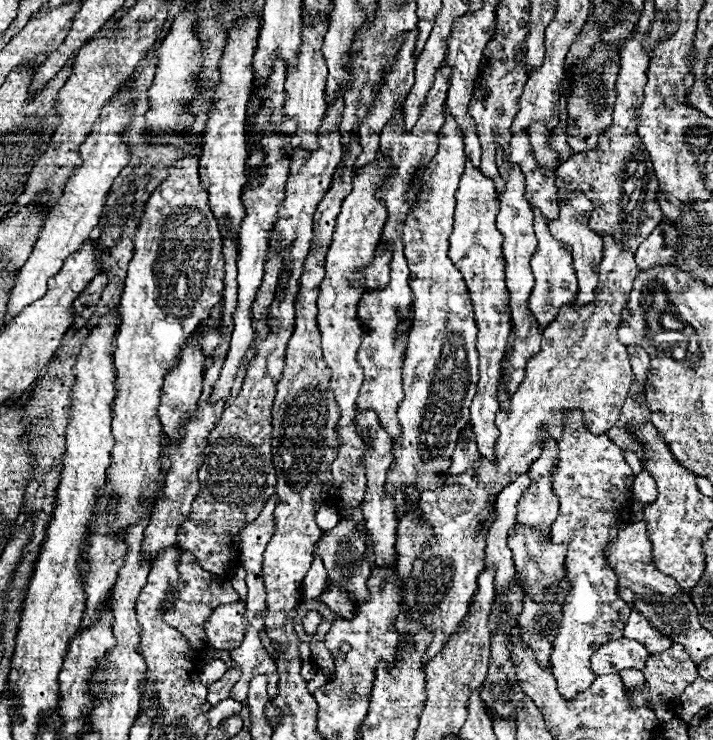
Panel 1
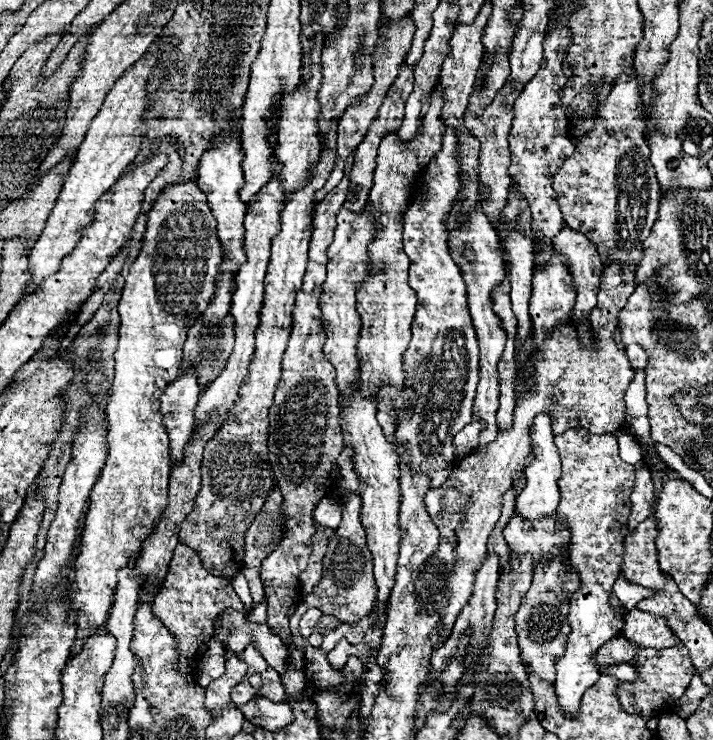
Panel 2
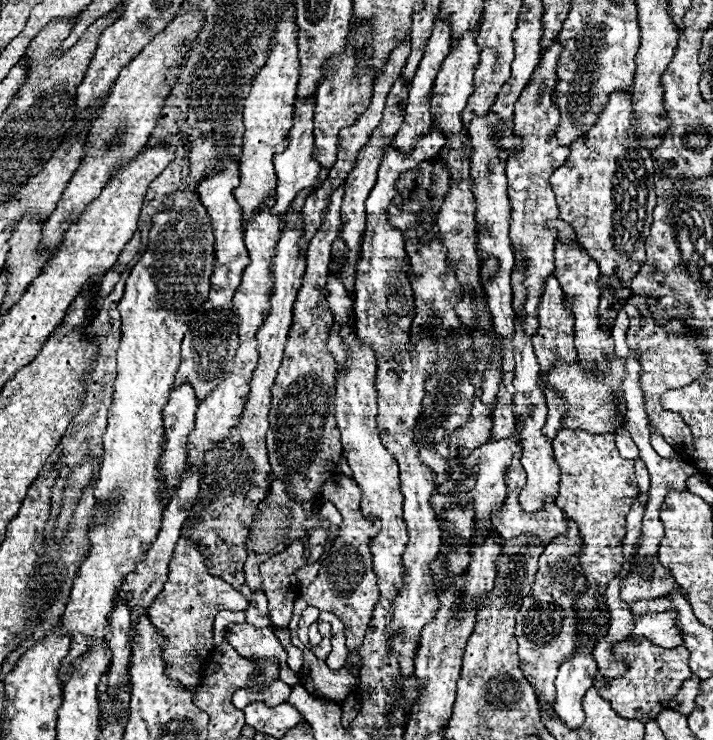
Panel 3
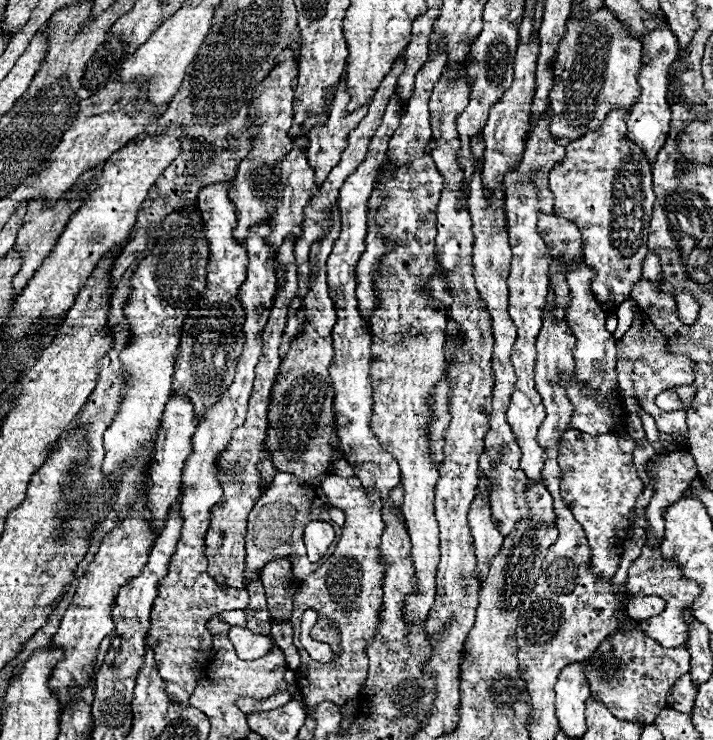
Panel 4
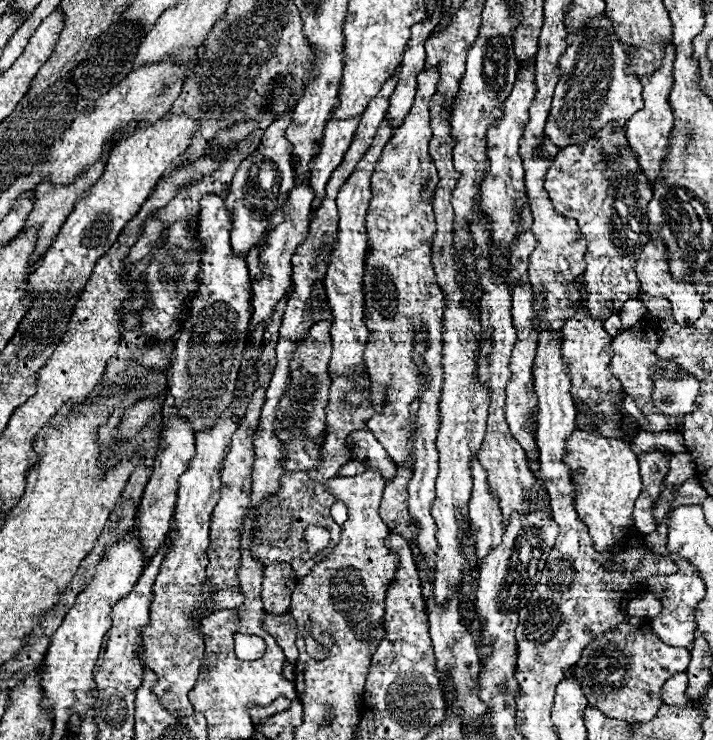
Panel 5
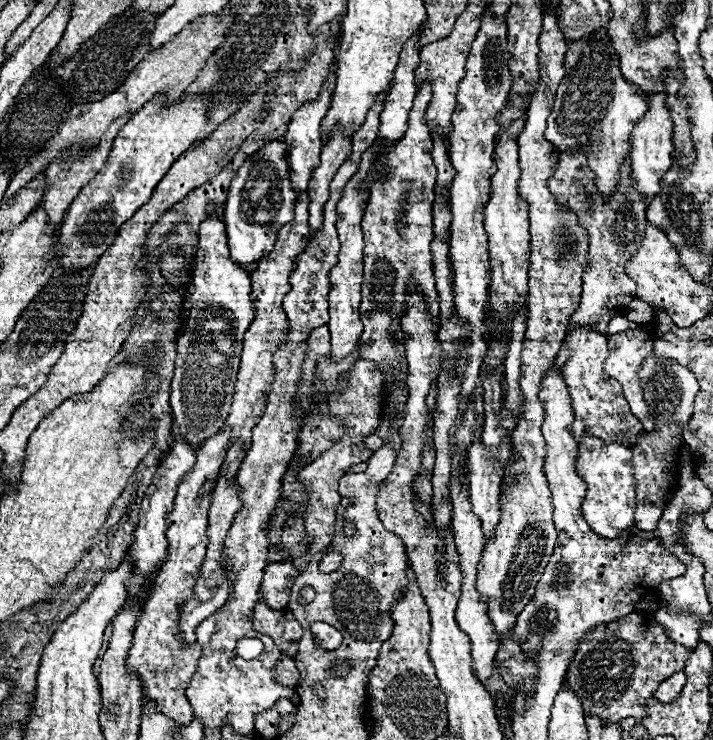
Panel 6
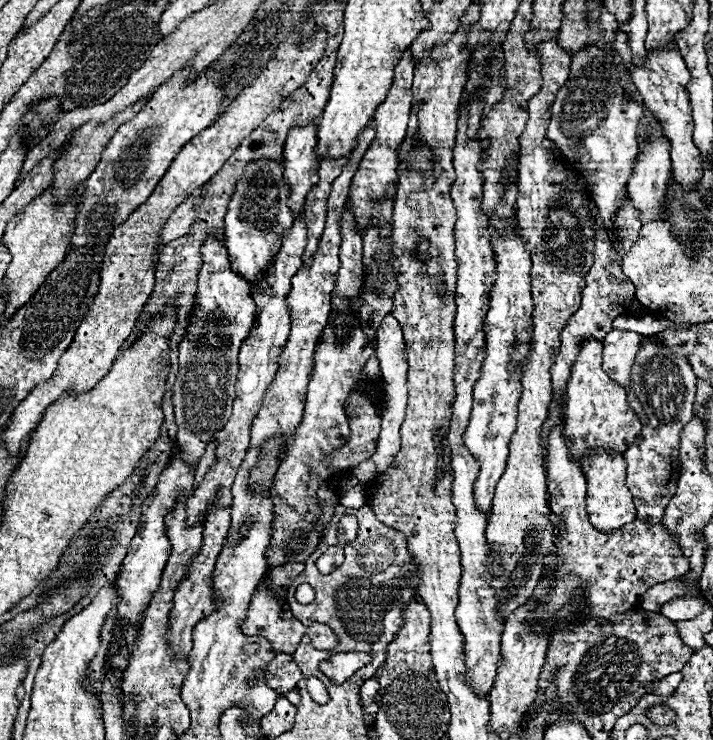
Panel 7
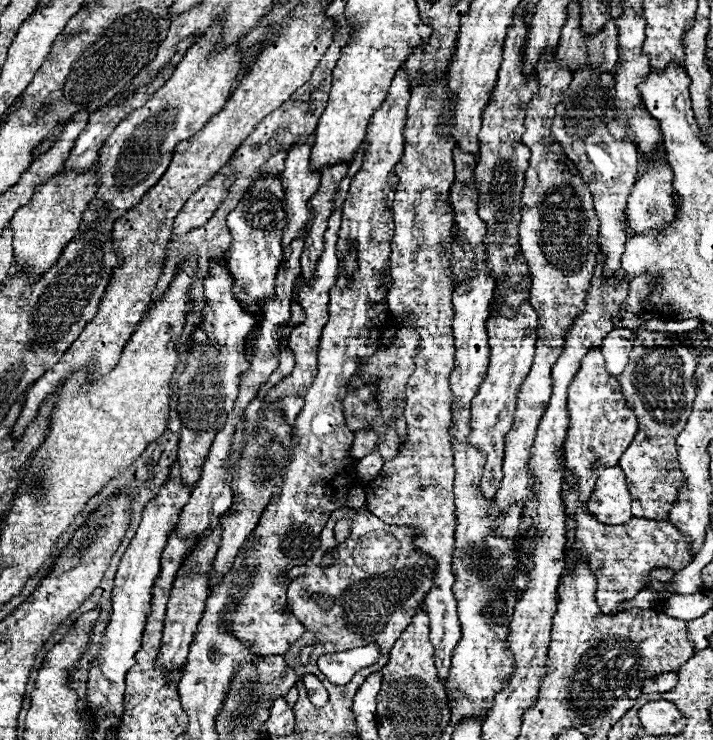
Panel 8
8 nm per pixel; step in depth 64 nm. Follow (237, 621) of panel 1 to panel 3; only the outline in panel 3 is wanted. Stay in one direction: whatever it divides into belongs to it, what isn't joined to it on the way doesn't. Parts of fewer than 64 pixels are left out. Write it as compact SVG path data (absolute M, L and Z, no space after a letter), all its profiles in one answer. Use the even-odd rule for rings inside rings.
M230 624L226 628L226 640L232 644L232 648L238 654L242 654L248 660L276 656L280 660L282 682L286 682L288 686L294 686L298 682L296 674L286 664L286 652L280 646L278 638L274 636L272 628L254 628L250 624Z

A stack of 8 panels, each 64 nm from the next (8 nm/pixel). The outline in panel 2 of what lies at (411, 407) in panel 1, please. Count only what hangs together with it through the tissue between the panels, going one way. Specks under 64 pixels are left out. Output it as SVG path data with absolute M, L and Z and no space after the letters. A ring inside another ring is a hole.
M452 128L444 132L442 150L426 166L426 174L414 204L404 220L404 252L410 256L410 286L416 290L418 304L412 322L412 340L404 354L406 386L414 388L418 402L410 420L402 420L396 436L406 440L410 450L410 468L430 476L430 488L442 486L452 474L454 446L452 438L472 420L474 394L478 384L478 342L468 312L466 284L460 268L448 252L448 232L444 220L458 194L458 158L456 134ZM424 358L430 362L422 364Z

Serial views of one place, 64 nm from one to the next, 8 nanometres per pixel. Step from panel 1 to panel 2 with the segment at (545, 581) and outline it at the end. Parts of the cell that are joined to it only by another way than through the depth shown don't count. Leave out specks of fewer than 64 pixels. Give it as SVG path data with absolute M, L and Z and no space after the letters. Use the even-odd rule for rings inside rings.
M514 510L502 532L512 550L532 552L534 564L538 564L554 546L560 546L570 540L570 530L558 518L558 512L554 512L552 518L526 520Z

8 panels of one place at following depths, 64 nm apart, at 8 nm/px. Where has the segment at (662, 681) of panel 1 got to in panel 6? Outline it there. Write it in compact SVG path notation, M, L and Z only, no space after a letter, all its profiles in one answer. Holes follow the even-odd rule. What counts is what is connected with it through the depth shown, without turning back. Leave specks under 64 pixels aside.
M632 612L626 620L620 618L618 622L598 626L582 638L572 658L574 662L566 670L564 686L578 694L584 714L594 714L604 722L620 722L628 716L640 720L646 716L644 704L652 698L652 692L670 674L684 670L688 656L690 650L670 642L662 626L654 622L652 612Z

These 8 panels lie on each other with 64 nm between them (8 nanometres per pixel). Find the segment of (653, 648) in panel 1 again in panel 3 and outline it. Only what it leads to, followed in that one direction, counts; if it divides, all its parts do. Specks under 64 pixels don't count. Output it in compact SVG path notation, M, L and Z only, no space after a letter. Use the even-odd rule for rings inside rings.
M664 612L664 614L650 614L650 616L634 616L634 630L632 636L642 636L656 646L662 648L676 648L682 644L682 634L676 626L676 614Z

